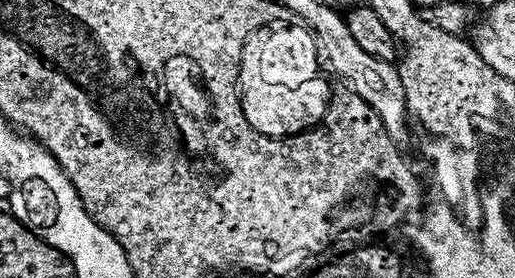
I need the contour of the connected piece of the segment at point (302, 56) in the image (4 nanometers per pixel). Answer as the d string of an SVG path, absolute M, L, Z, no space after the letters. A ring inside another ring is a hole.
M297 21L268 23L247 37L244 53L243 110L250 127L270 139L284 139L320 123L329 107L331 86L317 63L317 46L308 27Z

